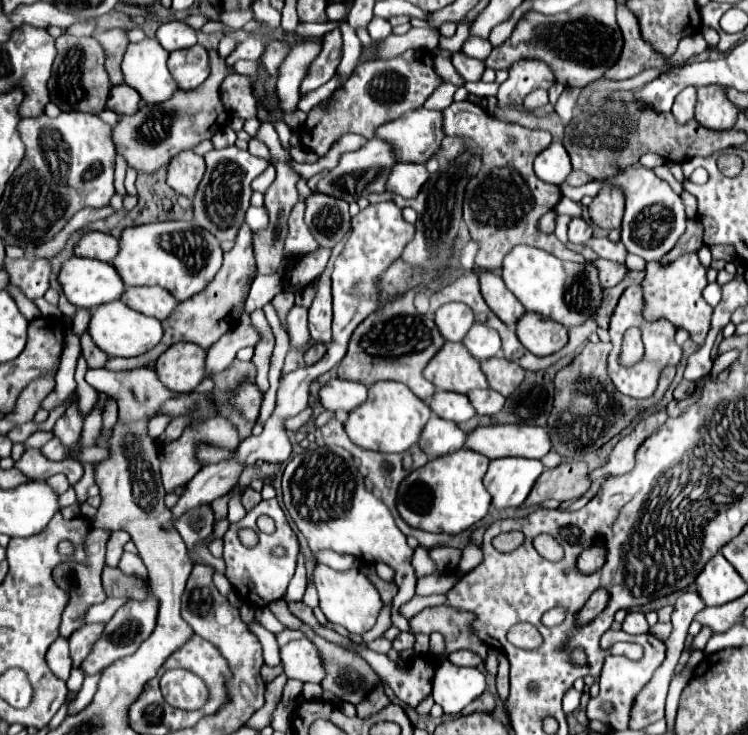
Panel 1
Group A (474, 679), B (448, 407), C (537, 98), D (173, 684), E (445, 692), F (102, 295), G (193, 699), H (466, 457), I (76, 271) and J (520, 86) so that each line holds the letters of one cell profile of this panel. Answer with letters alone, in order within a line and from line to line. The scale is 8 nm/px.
A E
B
C
D G
F I
H
J

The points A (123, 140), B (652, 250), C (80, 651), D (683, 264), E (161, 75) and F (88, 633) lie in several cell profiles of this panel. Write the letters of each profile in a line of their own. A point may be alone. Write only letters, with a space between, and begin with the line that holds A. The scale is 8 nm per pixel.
A
B
C F
D
E

